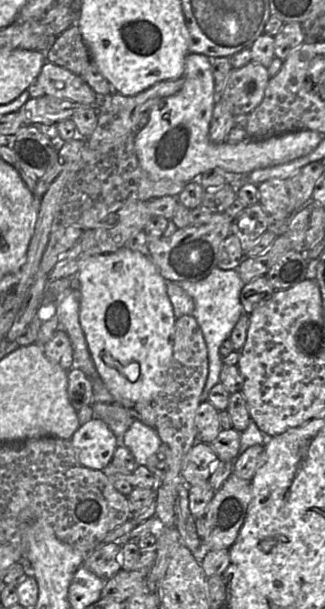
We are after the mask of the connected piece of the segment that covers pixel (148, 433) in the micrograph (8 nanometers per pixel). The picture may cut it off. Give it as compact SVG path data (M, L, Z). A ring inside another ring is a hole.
M139 420L131 424L122 439L122 445L132 452L136 463L145 465L155 475L157 483L163 479L163 471L157 468L158 460L155 458L161 444L157 430Z

